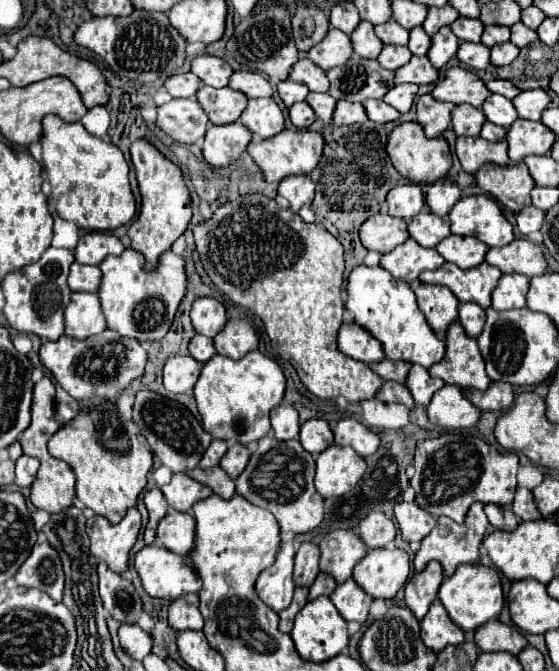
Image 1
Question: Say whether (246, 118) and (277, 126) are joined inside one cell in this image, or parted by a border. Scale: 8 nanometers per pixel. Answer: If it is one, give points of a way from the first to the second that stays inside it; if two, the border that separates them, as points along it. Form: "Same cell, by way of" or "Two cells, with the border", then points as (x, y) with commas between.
Same cell, by way of (274, 121)

